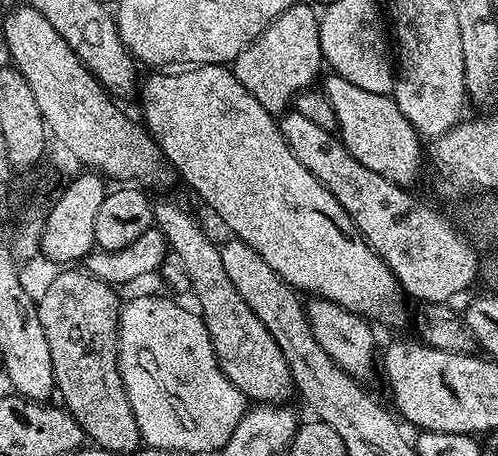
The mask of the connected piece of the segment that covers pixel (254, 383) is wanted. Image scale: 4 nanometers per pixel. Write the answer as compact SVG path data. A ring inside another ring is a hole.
M163 200L154 205L154 227L161 230L167 239L167 247L181 258L191 283L191 292L199 305L197 311L203 317L213 342L213 350L223 373L246 394L248 401L261 404L281 404L290 401L293 396L291 371L281 346L273 342L273 334L265 330L261 318L249 310L249 302L237 294L237 286L225 274L225 265L221 263L220 245L207 237L205 229L191 212L186 212L175 200Z

